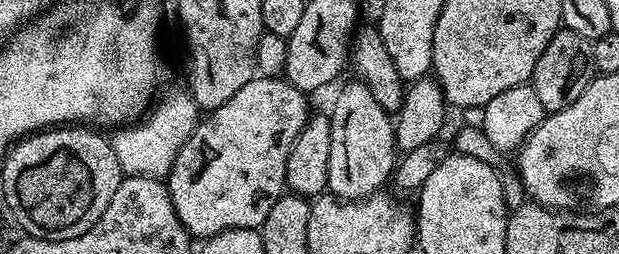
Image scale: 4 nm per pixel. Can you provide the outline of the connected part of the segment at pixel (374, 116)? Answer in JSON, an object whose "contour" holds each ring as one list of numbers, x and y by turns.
{"contour":[[362,82,356,84,344,84,340,88,340,93,336,96,336,101,332,104,332,112,328,116,330,122,330,166,328,167,328,187,327,191,335,196,337,200,364,200,367,196,374,195,385,187,384,183,389,183,390,177,395,173,398,163,398,149,396,147,396,129,394,127,393,117,378,102,374,102,374,94,370,94,368,87]]}

